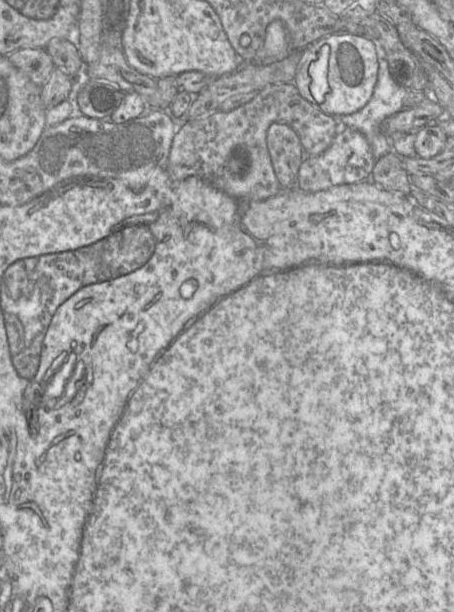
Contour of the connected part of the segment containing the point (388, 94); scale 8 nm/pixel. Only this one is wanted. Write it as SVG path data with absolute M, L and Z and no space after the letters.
M376 44L376 51L379 68L377 83L374 87L372 97L359 111L352 114L333 117L338 119L341 126L352 128L361 132L369 142L375 159L378 160L380 157L390 152L390 139L392 139L391 136L388 137L382 133L380 125L384 119L396 114L404 108L403 99L407 93L407 89L398 85L391 77L388 62L386 60L386 54L380 45Z

